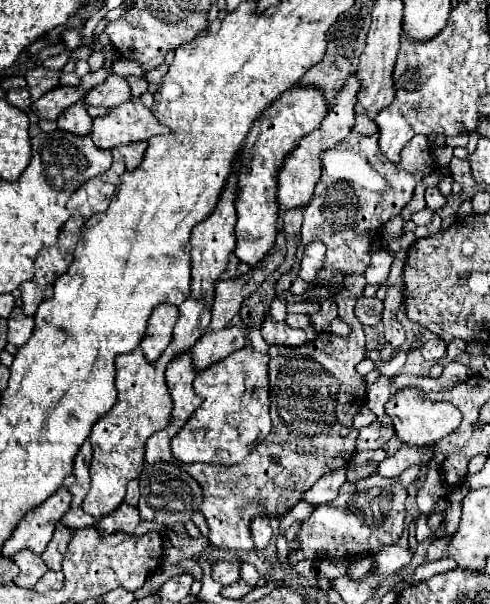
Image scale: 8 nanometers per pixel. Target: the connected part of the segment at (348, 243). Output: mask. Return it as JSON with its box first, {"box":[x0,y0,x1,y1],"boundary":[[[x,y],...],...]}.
{"box":[299,133,435,279],"boundary":[[[349,133],[339,145],[323,151],[321,169],[321,179],[315,187],[311,205],[303,211],[299,251],[309,241],[323,241],[327,245],[327,257],[325,267],[317,277],[329,279],[335,273],[361,275],[367,269],[371,261],[369,243],[379,235],[375,231],[401,213],[411,201],[415,185],[435,171],[435,163],[425,135],[415,135],[403,147],[401,161],[391,163],[383,157],[377,135],[365,137]]]}

